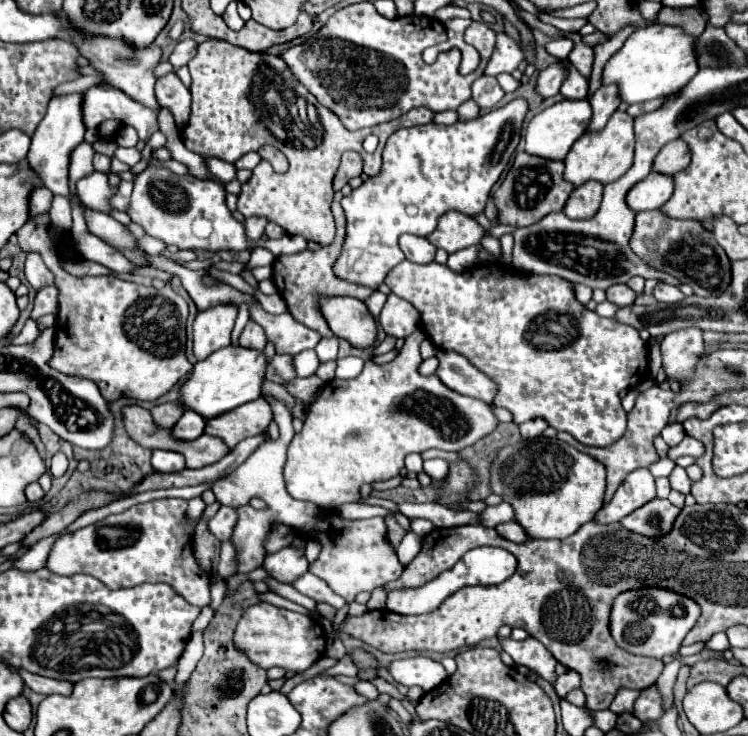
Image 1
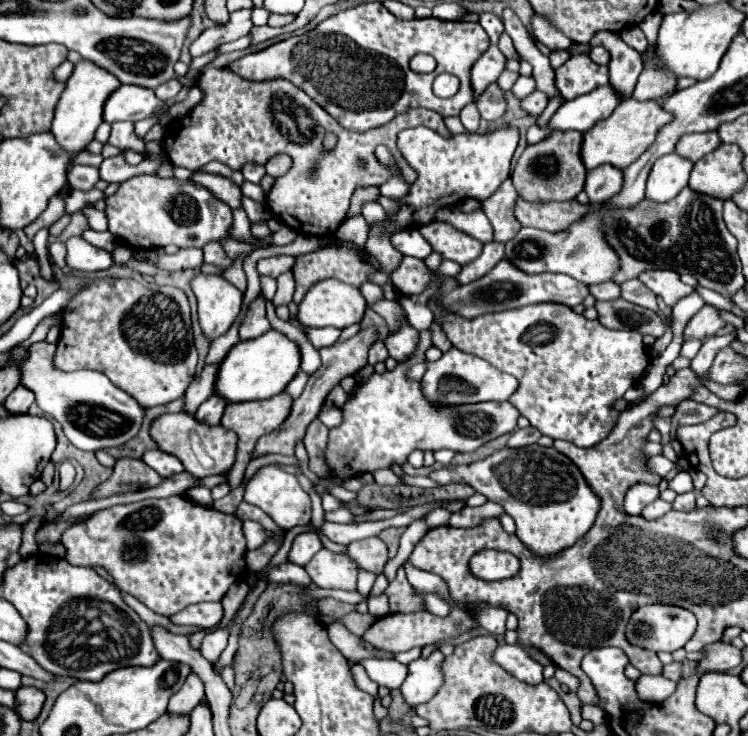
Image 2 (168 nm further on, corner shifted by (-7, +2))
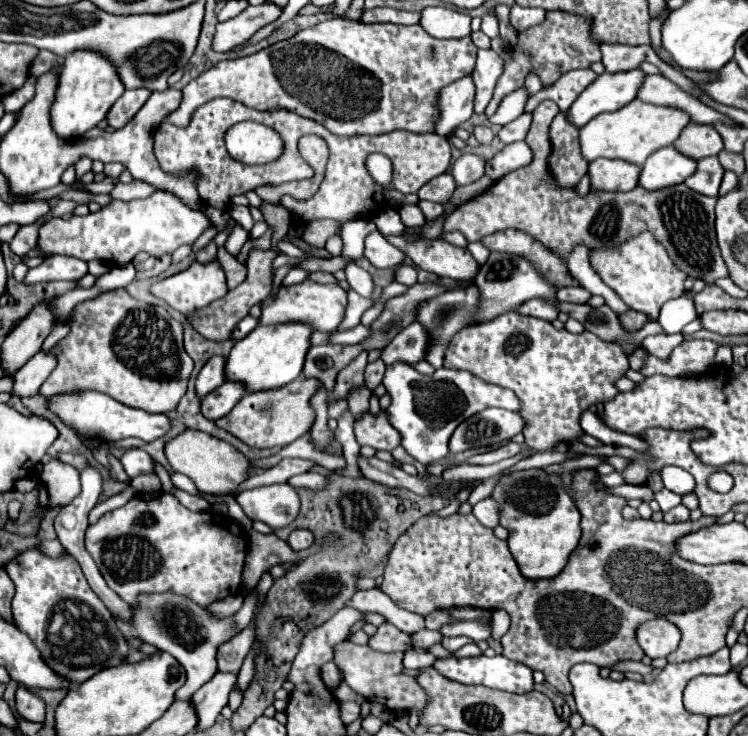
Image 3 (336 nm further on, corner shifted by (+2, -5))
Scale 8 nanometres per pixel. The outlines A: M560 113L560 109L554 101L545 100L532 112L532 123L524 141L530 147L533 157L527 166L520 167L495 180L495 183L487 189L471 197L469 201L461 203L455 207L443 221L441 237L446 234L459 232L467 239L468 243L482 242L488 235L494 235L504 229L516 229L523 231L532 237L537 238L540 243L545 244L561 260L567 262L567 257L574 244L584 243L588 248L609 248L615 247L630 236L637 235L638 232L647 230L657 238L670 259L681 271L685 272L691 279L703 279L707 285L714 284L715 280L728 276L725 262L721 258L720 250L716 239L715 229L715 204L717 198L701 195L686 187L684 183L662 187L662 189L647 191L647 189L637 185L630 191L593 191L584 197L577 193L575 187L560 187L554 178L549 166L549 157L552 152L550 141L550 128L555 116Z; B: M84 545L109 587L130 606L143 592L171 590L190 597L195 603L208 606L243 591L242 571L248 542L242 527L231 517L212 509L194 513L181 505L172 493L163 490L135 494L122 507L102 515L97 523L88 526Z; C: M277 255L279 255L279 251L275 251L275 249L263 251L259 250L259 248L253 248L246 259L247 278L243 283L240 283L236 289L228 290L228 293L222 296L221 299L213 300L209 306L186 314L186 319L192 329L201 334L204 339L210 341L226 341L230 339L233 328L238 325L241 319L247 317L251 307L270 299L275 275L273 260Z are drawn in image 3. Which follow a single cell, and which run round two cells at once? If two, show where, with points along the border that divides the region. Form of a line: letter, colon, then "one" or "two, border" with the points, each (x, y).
A: one
B: one
C: one

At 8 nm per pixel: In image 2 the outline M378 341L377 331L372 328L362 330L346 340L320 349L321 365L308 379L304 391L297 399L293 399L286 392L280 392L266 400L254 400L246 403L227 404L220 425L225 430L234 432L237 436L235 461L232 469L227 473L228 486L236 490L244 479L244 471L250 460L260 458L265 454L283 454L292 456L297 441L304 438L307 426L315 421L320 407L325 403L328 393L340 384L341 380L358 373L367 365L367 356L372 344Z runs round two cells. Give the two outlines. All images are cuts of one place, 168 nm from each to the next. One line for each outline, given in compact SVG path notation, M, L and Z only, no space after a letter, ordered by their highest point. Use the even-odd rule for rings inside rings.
M362 328L362 330L346 340L344 343L335 343L327 348L320 349L321 365L314 374L308 379L304 391L297 399L293 399L291 404L291 410L286 420L283 420L283 424L279 428L275 428L269 434L266 434L258 438L254 451L250 453L251 460L260 458L265 454L283 454L284 456L292 456L295 452L295 445L297 441L304 438L307 426L311 425L312 421L315 421L319 414L320 407L325 403L328 393L335 388L337 384L340 384L341 380L358 373L364 366L367 365L367 356L372 344L378 341L377 331L372 328Z
M283 391L276 396L271 396L270 399L227 404L225 406L220 425L225 430L234 432L237 436L234 465L229 473L227 473L227 483L231 490L236 490L240 486L240 482L244 479L244 471L251 460L250 453L254 451L258 438L269 434L269 432L272 432L275 428L279 428L283 424L283 420L286 420L290 413L292 403L293 398L290 395L286 395L286 392Z

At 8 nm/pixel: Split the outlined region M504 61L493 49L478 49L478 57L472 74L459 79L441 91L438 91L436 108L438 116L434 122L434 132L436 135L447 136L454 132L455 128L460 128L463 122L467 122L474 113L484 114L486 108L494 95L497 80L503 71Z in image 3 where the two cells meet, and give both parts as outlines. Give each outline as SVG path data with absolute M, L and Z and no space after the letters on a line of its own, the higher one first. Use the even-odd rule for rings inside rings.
M478 49L472 80L475 84L474 113L484 114L494 95L504 61L493 49Z
M472 74L438 91L436 102L438 116L434 122L436 135L447 136L454 132L455 128L460 128L463 122L467 122L474 114L474 98L475 84Z

